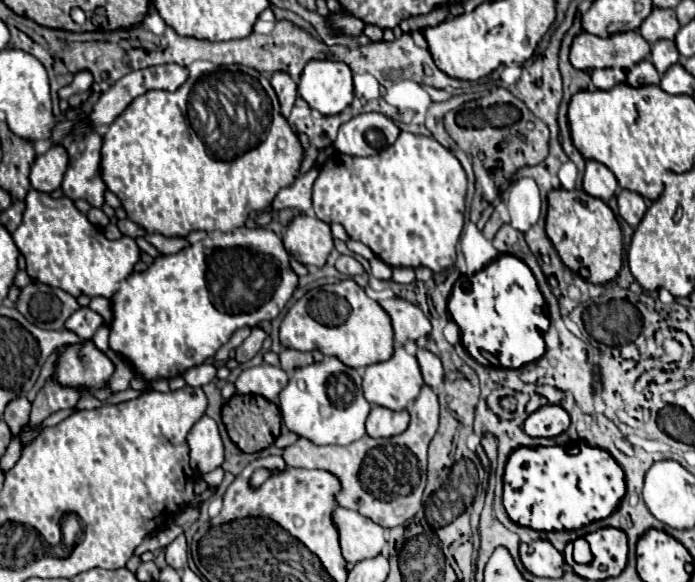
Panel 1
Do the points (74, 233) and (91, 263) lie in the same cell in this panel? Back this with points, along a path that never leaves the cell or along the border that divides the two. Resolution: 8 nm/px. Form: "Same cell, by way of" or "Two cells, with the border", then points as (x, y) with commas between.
Same cell, by way of (86, 242)

